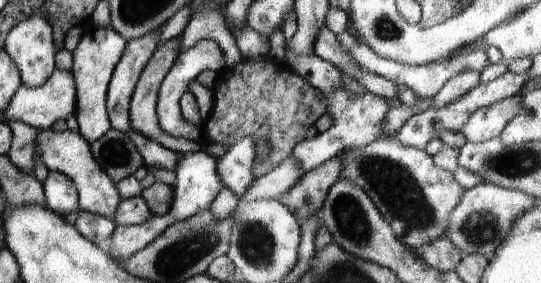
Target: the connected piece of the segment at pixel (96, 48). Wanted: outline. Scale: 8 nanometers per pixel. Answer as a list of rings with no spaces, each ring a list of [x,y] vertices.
[[[97,27],[86,32],[80,38],[78,47],[72,52],[73,66],[72,77],[75,79],[76,95],[76,120],[78,122],[78,133],[89,143],[100,139],[112,124],[107,111],[107,91],[109,83],[118,60],[125,50],[127,41],[110,27]]]

